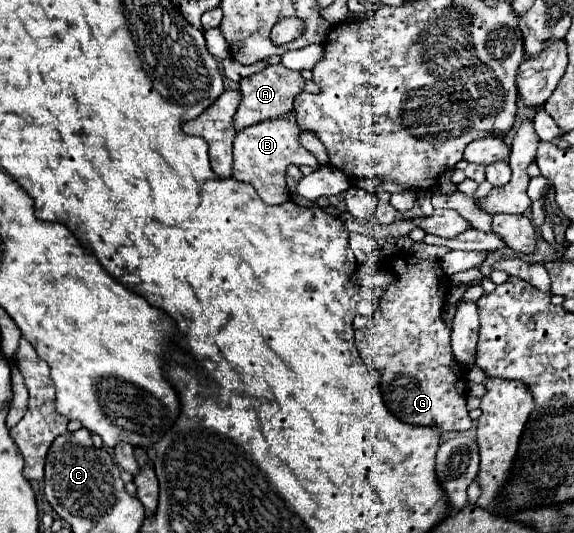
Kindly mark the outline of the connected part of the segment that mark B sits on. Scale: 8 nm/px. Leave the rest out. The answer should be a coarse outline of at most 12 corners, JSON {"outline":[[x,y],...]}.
{"outline":[[294,112],[236,134],[234,178],[284,204],[286,168],[318,160]]}

